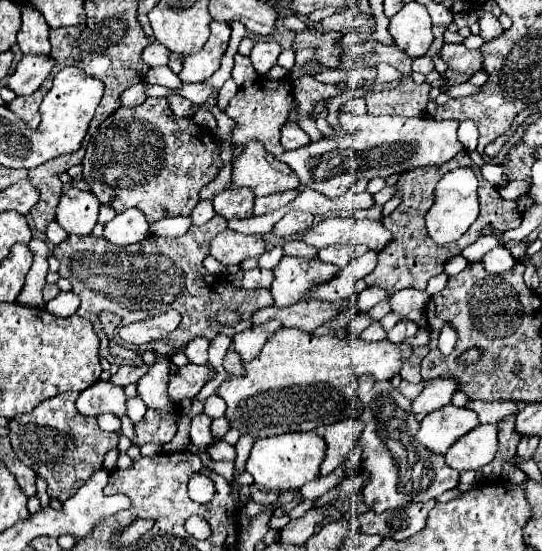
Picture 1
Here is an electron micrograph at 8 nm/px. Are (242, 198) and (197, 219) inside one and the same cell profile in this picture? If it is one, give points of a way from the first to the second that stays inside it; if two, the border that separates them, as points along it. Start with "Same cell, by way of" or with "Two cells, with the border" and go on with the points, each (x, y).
Two cells, with the border (211, 200), (211, 204), (213, 204), (217, 216)

